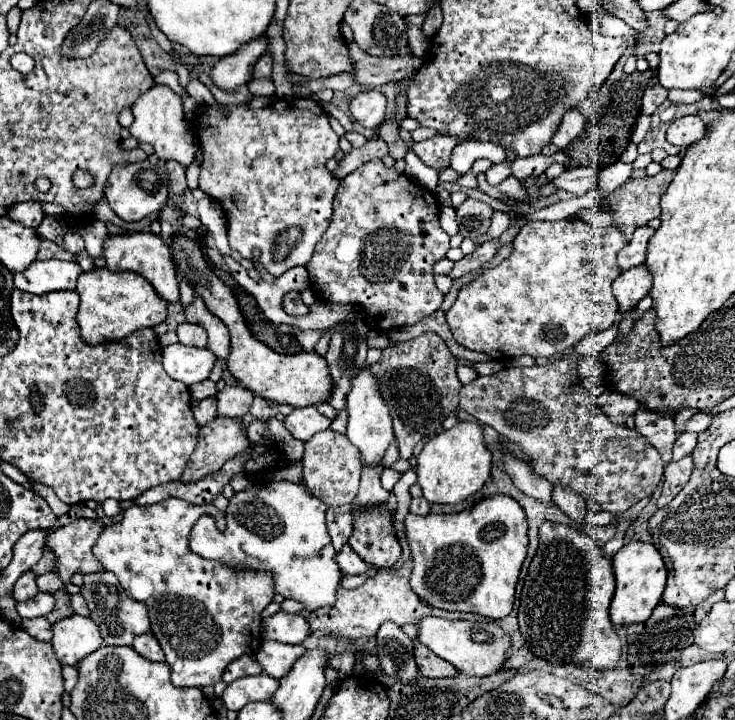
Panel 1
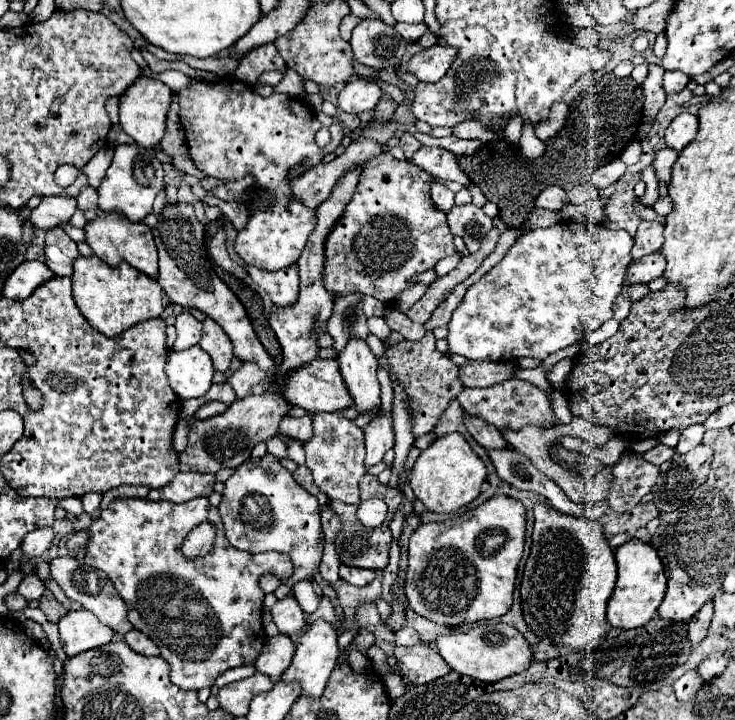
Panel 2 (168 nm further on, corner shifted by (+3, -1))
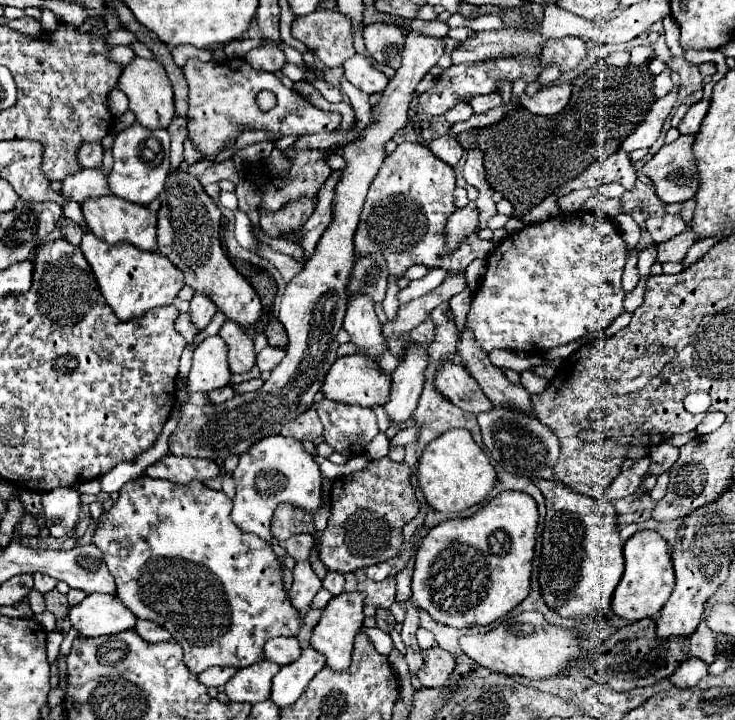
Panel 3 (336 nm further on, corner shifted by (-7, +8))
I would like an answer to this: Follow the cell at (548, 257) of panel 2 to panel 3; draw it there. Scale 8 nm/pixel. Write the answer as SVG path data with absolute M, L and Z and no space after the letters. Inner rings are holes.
M575 211L507 235L487 257L487 273L473 295L467 327L485 353L493 349L545 351L585 333L605 331L623 309L623 267L631 251L615 225L593 211Z

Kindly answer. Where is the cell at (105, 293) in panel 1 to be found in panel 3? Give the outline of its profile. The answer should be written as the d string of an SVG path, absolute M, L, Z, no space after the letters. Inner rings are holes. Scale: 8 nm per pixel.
M91 233L83 235L81 251L93 269L101 295L105 297L107 305L113 309L119 321L131 321L155 307L173 303L181 287L185 285L183 273L161 253L141 251L129 243L109 245Z

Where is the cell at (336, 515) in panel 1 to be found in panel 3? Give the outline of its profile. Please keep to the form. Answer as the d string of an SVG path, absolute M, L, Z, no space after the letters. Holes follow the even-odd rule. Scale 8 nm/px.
M329 571L323 579L323 587L327 591L331 591L333 595L343 593L343 585L345 585L345 577L343 577L343 573L337 573L337 571Z

